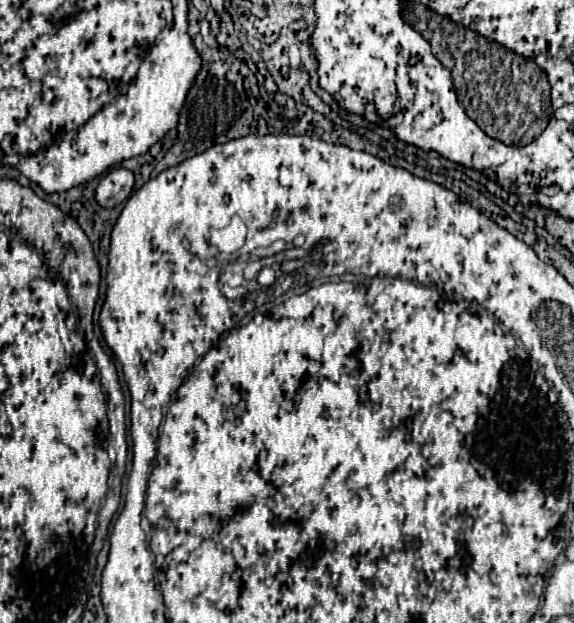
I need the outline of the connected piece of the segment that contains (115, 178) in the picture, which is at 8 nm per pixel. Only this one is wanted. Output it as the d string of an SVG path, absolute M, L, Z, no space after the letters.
M126 168L110 170L96 188L96 200L104 208L114 208L122 204L134 188L134 174Z

